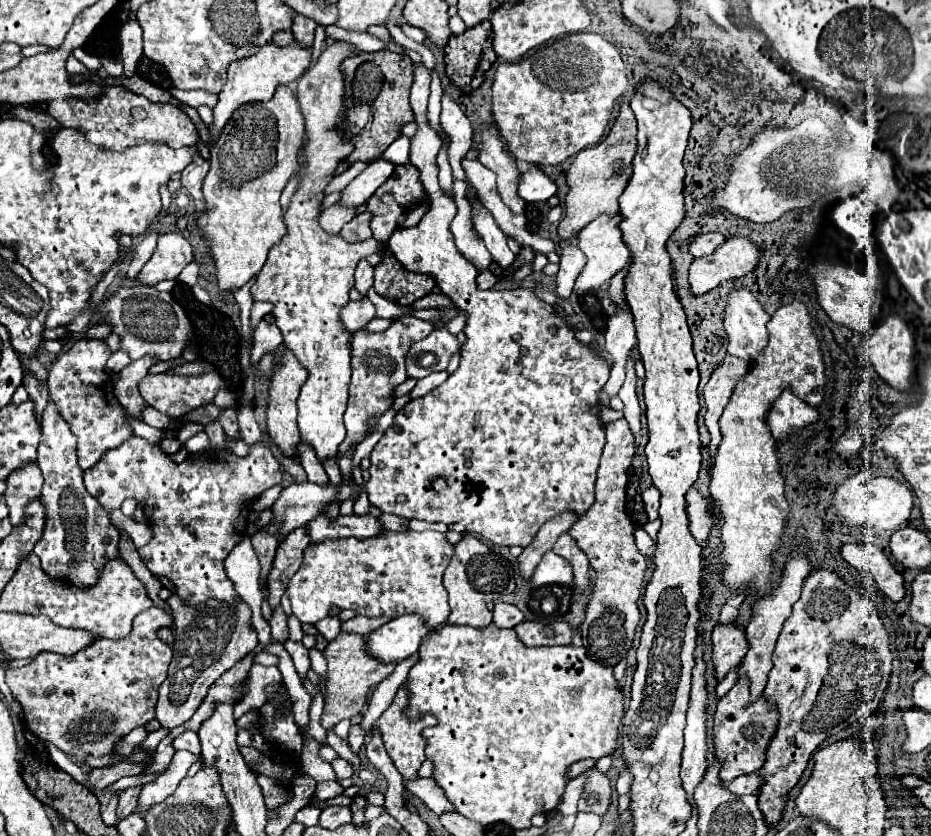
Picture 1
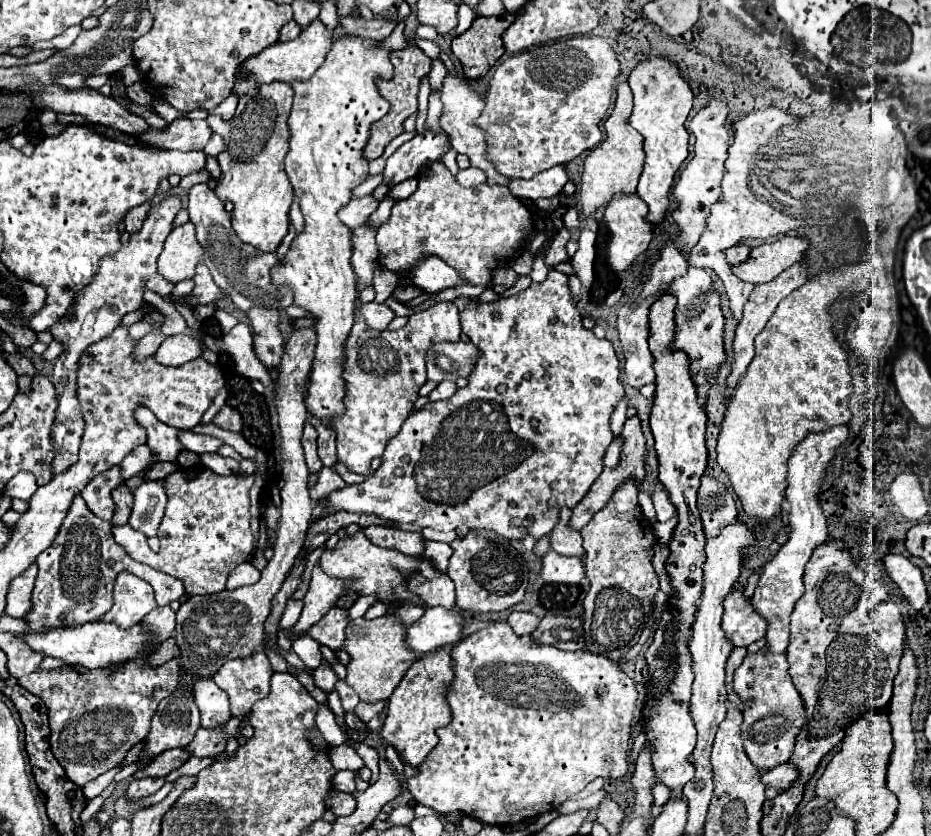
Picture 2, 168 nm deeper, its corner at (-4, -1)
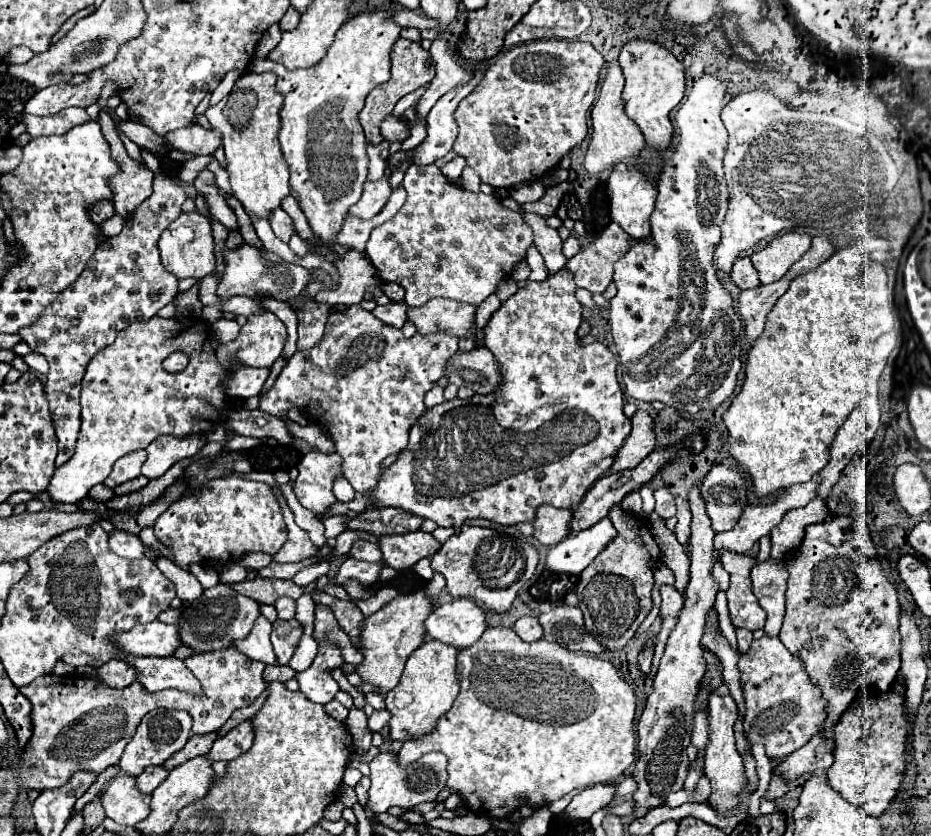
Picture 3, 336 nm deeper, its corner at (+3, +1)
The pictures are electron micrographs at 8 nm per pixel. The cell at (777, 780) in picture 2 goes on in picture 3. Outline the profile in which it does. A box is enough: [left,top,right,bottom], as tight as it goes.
[773,738,833,782]

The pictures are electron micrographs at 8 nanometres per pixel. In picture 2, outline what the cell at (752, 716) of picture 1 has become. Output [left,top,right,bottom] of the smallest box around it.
[734,648,806,770]

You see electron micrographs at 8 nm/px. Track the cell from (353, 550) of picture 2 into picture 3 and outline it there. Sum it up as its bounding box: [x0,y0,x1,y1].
[349,540,383,562]

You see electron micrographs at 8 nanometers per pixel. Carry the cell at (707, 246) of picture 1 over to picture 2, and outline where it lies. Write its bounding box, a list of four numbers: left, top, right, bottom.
[726,244,750,266]

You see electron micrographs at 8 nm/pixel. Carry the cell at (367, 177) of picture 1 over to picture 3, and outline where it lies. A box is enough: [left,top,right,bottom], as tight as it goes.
[387,74,483,170]

